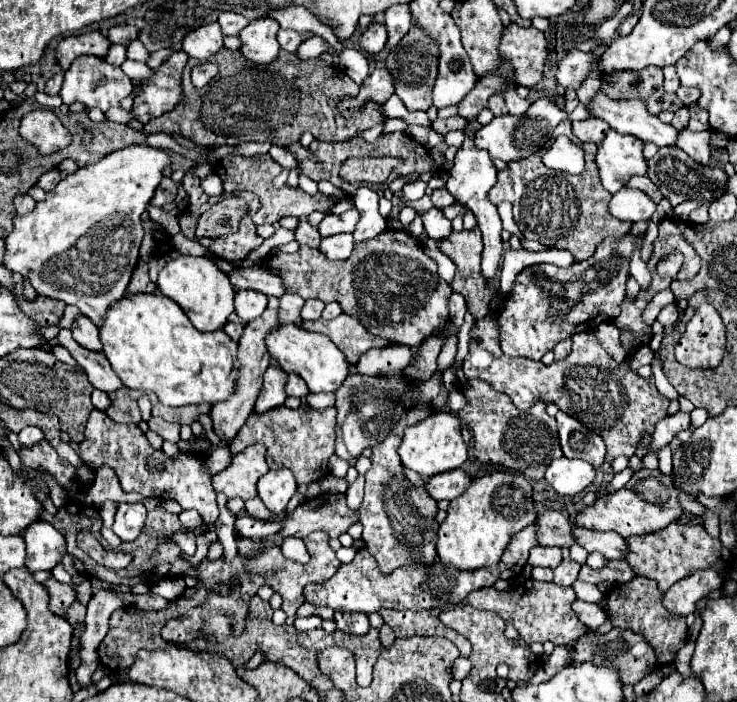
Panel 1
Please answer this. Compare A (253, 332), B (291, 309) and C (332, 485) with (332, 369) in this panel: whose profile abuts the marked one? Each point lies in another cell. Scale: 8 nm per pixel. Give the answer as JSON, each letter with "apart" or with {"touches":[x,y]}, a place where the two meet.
{"A":{"touches":[265,343]},"B":{"touches":[289,323]},"C":"apart"}

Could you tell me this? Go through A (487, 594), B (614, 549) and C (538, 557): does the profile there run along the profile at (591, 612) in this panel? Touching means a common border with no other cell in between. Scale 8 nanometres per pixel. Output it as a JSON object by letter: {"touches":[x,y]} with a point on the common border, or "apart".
{"A":{"touches":[576,615]},"B":"apart","C":"apart"}

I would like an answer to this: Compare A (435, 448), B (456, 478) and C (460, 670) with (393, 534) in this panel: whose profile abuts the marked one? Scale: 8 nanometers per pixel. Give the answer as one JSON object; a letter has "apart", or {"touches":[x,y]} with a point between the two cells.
{"A":{"touches":[403,434]},"B":{"touches":[429,495]},"C":"apart"}

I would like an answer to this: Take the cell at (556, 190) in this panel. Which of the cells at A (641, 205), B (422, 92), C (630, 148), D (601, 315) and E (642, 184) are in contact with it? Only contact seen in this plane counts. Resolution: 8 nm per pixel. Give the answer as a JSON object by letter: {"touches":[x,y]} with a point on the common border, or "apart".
{"A":{"touches":[613,216]},"B":"apart","C":{"touches":[595,160]},"D":{"touches":[600,243]},"E":"apart"}

